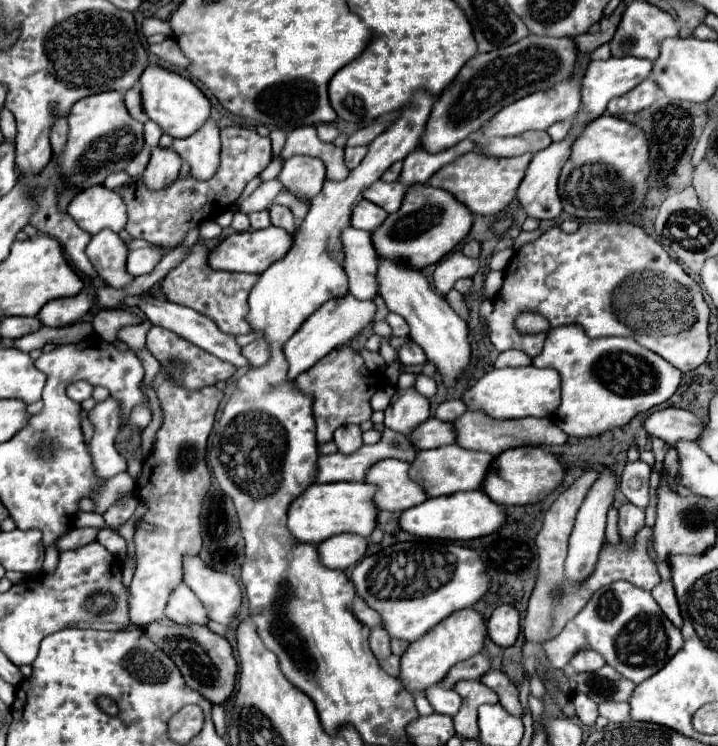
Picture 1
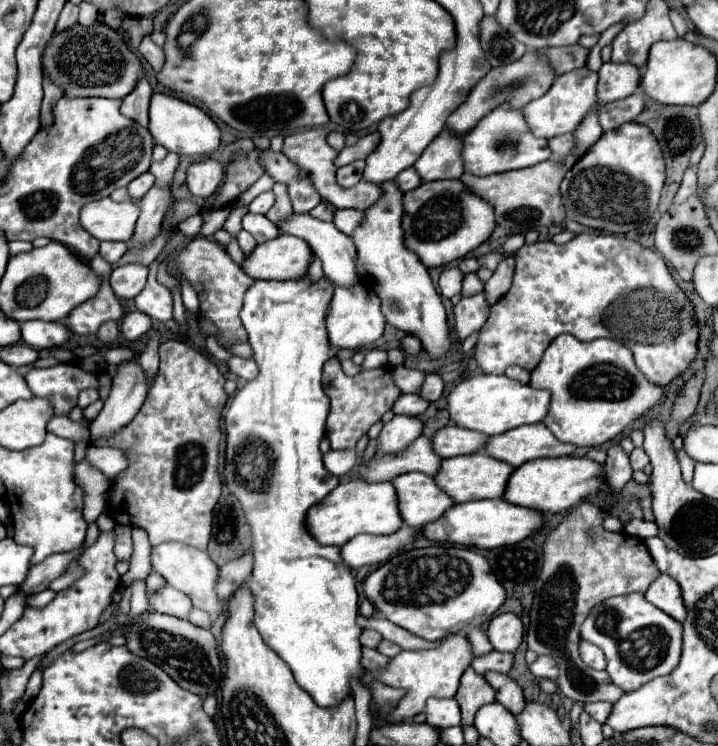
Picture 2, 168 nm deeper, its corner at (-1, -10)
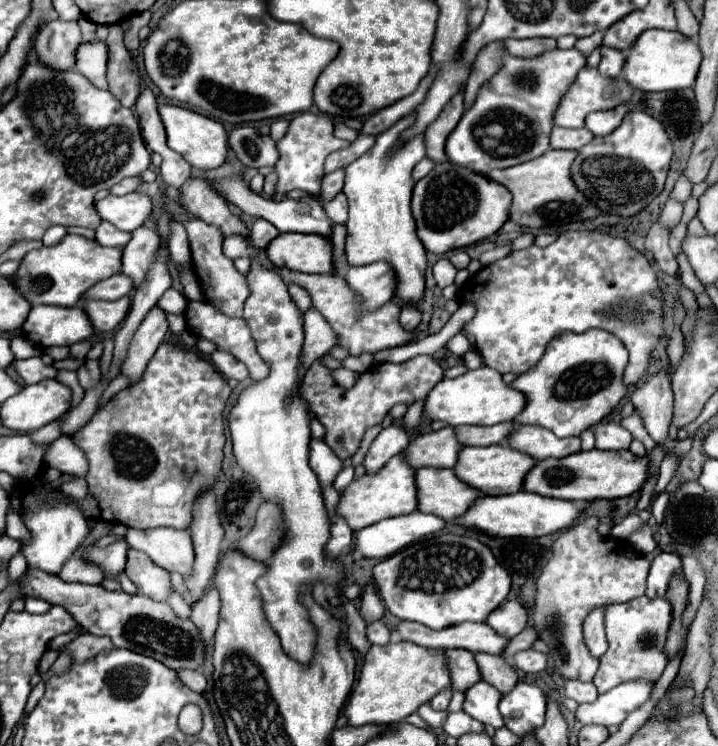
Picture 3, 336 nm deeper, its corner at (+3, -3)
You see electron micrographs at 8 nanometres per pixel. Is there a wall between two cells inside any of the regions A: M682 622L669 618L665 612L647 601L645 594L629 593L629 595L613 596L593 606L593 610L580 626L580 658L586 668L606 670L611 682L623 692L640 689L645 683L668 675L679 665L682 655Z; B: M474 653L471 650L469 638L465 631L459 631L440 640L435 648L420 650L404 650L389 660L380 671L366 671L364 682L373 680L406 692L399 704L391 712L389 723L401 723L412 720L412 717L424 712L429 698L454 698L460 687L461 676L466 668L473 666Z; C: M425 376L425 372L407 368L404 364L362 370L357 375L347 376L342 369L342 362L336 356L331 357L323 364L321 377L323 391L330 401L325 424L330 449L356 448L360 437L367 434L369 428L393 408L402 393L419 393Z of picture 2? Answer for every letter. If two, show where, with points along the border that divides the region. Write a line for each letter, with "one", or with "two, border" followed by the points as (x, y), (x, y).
A: two, border (580, 640), (584, 639), (592, 642), (600, 649), (604, 656), (606, 669)
B: one
C: two, border (391, 367), (391, 380), (402, 392)

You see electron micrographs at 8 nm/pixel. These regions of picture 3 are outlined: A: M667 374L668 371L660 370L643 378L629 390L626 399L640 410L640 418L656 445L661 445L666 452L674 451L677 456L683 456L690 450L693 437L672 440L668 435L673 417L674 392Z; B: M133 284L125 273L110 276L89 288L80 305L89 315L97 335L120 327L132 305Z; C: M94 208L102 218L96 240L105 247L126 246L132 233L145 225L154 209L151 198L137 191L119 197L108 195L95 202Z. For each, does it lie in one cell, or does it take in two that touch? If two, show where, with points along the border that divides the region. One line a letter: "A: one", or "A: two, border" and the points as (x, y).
A: one
B: two, border (130, 295), (126, 294), (112, 300), (82, 299)
C: two, border (102, 220), (104, 219), (116, 227), (131, 233)

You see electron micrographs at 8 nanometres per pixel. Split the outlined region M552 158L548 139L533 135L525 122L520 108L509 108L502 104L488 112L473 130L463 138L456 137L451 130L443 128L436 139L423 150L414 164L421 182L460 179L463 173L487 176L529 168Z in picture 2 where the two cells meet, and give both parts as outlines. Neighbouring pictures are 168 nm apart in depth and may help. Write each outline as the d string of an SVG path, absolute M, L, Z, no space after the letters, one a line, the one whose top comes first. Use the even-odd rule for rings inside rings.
M502 104L488 112L473 130L462 138L464 172L476 176L487 176L529 168L552 158L548 139L533 135L525 122L520 108L509 108Z
M443 128L436 139L423 150L414 164L421 182L460 179L464 173L462 138Z

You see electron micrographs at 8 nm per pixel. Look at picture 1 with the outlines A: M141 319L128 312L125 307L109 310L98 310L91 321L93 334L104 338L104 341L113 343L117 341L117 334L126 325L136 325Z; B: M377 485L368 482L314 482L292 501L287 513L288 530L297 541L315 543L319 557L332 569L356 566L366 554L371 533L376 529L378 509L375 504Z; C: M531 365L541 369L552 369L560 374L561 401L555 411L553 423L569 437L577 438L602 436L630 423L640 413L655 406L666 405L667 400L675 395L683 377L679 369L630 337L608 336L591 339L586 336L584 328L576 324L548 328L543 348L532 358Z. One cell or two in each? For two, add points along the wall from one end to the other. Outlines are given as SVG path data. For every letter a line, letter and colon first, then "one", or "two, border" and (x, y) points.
A: one
B: two, border (368, 538), (355, 532), (342, 532), (330, 536), (316, 545)
C: one

